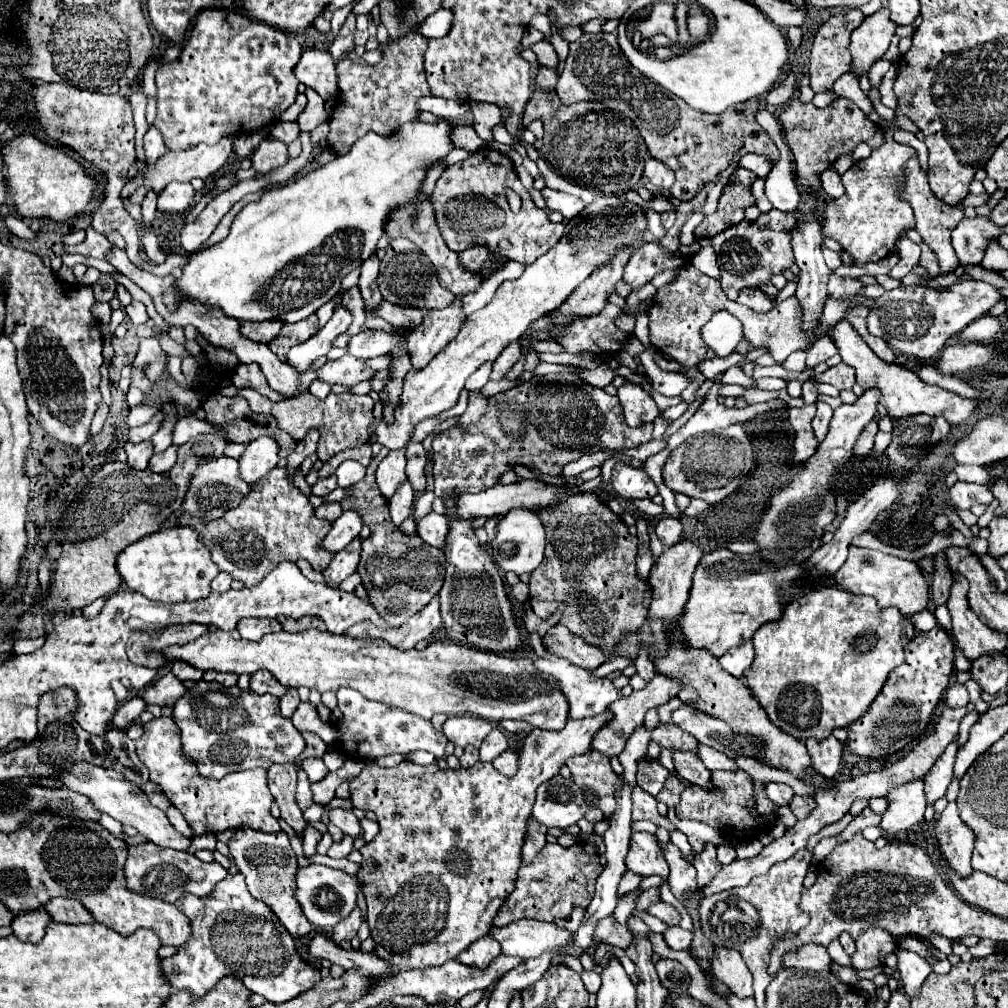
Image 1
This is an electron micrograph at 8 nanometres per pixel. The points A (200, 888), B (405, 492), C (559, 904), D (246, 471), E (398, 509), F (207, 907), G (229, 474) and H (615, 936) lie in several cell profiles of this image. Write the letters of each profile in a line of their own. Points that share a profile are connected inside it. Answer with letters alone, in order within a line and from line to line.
A
B E
C
D
F
G
H

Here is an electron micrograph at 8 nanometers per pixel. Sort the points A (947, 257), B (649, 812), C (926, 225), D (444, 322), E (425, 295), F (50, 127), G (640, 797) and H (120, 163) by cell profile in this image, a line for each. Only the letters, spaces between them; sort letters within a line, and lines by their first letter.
A C
B G
D
E
F H

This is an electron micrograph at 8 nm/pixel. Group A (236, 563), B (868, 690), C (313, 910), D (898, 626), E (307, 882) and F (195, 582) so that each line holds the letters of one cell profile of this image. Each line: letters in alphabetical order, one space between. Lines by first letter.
A
B D
C E
F

